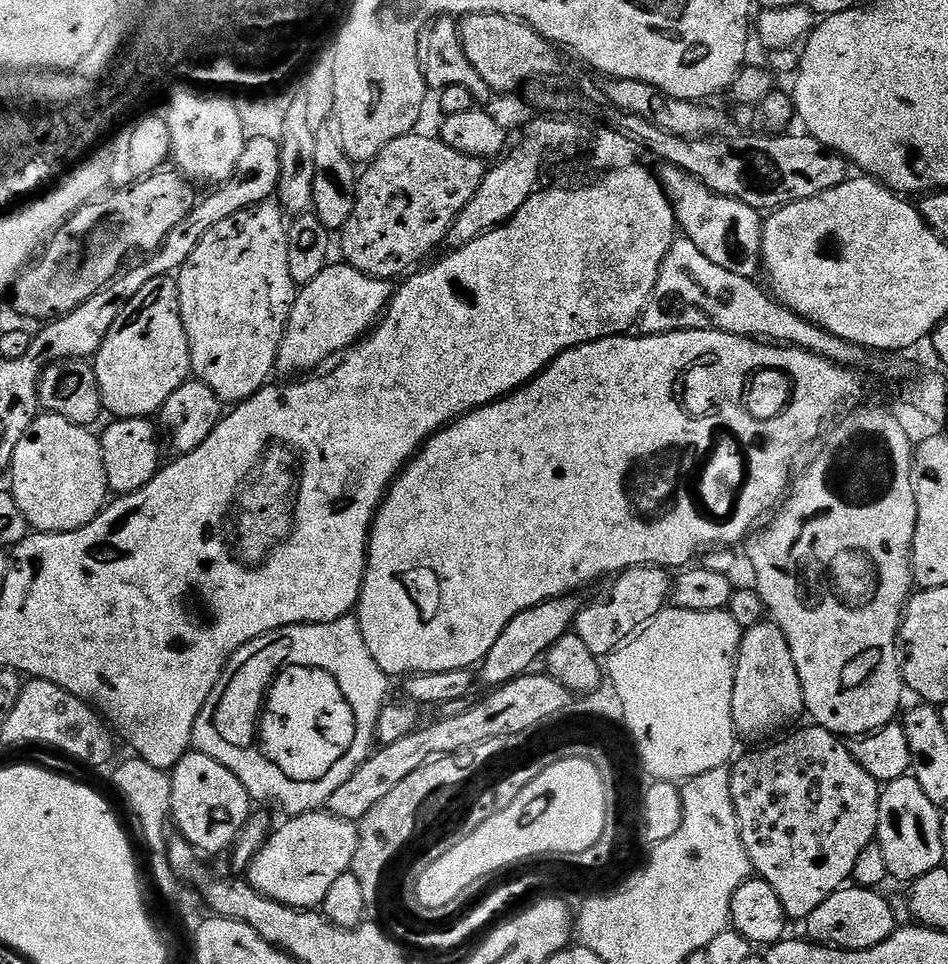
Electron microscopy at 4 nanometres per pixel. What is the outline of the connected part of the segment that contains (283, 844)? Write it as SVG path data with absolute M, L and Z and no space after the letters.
M327 810L302 812L288 818L277 832L275 829L269 835L260 847L260 853L248 865L246 879L254 890L258 890L258 894L285 904L287 908L316 910L323 905L326 894L330 894L330 886L334 886L334 882L338 882L338 878L351 869L352 859L359 848L360 829L353 821L333 816Z

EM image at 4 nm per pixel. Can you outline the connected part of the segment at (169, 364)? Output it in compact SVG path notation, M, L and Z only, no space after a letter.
M157 283L143 300L144 305L137 310L136 317L125 319L112 328L94 357L100 402L103 411L107 415L109 412L112 418L142 420L155 417L166 398L189 379L192 370L192 355L182 322L180 291L176 283Z

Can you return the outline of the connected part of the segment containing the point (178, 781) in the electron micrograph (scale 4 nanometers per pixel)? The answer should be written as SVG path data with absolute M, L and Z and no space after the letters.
M190 750L170 772L172 782L171 823L197 852L227 853L241 839L250 819L248 811L254 807L242 782L222 766L201 752Z

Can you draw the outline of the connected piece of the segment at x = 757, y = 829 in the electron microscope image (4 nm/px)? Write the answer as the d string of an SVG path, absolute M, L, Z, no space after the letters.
M811 727L804 728L801 732L794 733L793 736L785 735L780 738L785 738L785 740L780 740L777 744L762 749L761 752L746 753L740 761L737 759L730 768L732 773L730 794L734 798L734 806L738 814L738 830L742 834L742 846L746 846L746 854L750 854L750 862L755 875L759 879L770 882L770 886L774 886L774 894L778 894L784 912L788 915L789 921L792 922L796 922L796 920L800 920L800 922L807 921L808 916L814 914L814 910L818 910L818 906L822 906L822 902L826 902L826 898L830 898L830 894L840 891L852 880L852 871L854 865L858 862L859 856L862 855L862 850L866 850L866 846L870 846L876 840L878 806L880 805L882 791L878 781L870 778L870 774L866 774L866 770L862 770L862 766L858 766L858 762L852 756L851 747L841 737L835 736L832 732L827 732L825 728Z

